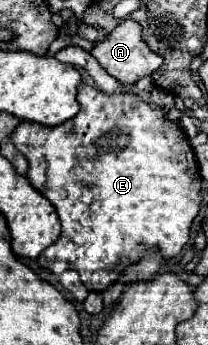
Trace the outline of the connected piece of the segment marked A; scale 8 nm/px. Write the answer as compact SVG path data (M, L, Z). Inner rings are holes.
M129 18L123 20L113 32L109 32L101 42L95 42L91 56L95 56L97 62L107 70L107 74L111 74L123 86L131 86L137 80L153 74L163 62L163 58L159 54L153 54L149 50L149 46L145 46L145 42L141 42L141 26L137 26L137 22L129 20Z

